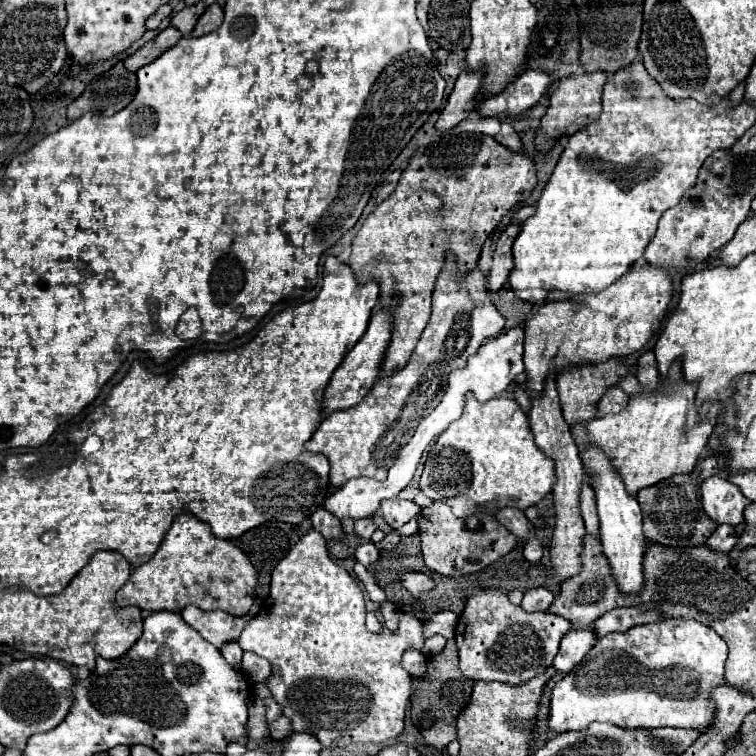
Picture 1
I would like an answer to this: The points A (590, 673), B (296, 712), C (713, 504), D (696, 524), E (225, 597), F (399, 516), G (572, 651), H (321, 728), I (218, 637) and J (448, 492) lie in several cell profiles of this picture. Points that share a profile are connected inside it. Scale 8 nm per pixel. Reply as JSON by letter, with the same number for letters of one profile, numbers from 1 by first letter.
{"A":1,"B":2,"C":3,"D":4,"E":5,"F":6,"G":7,"H":2,"I":8,"J":9}

